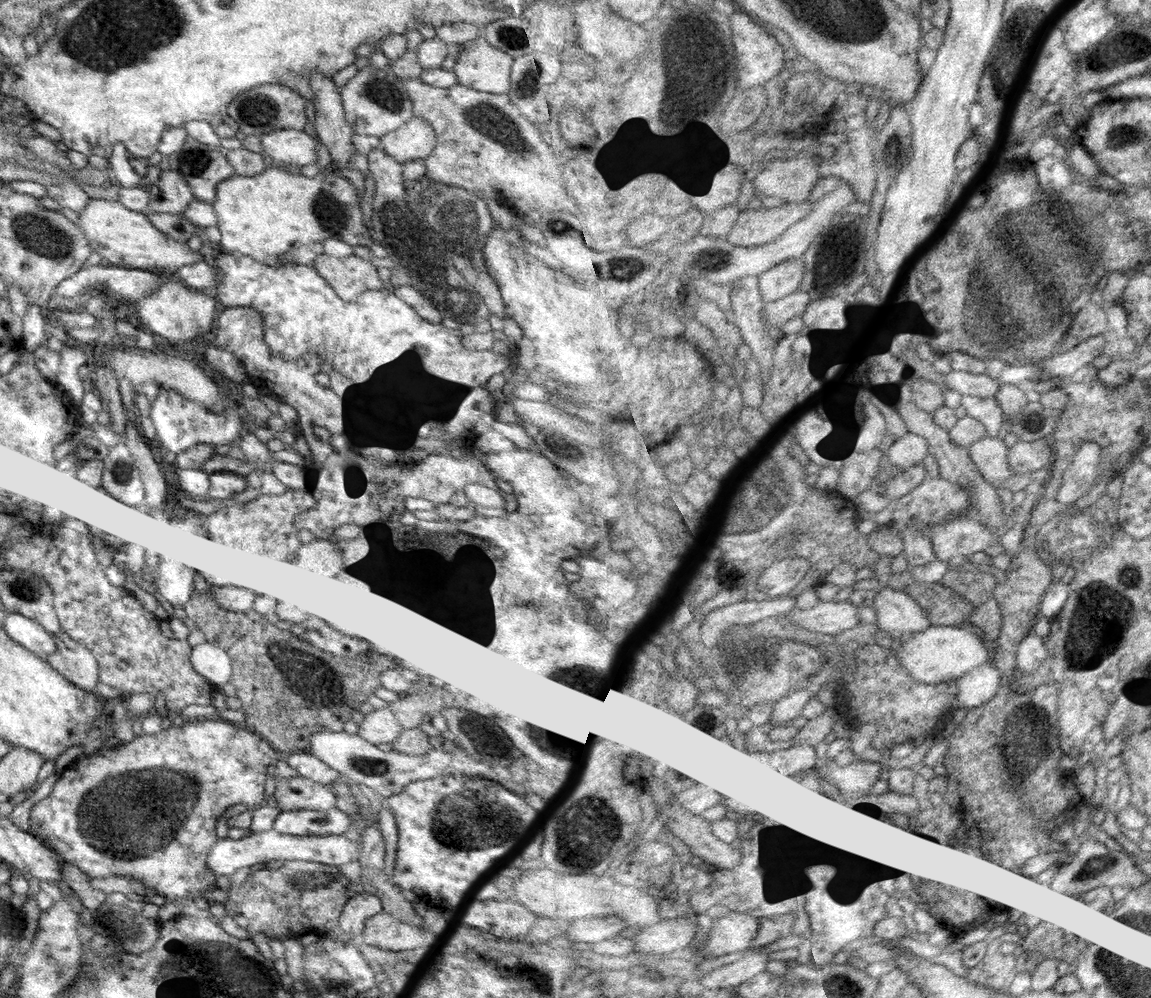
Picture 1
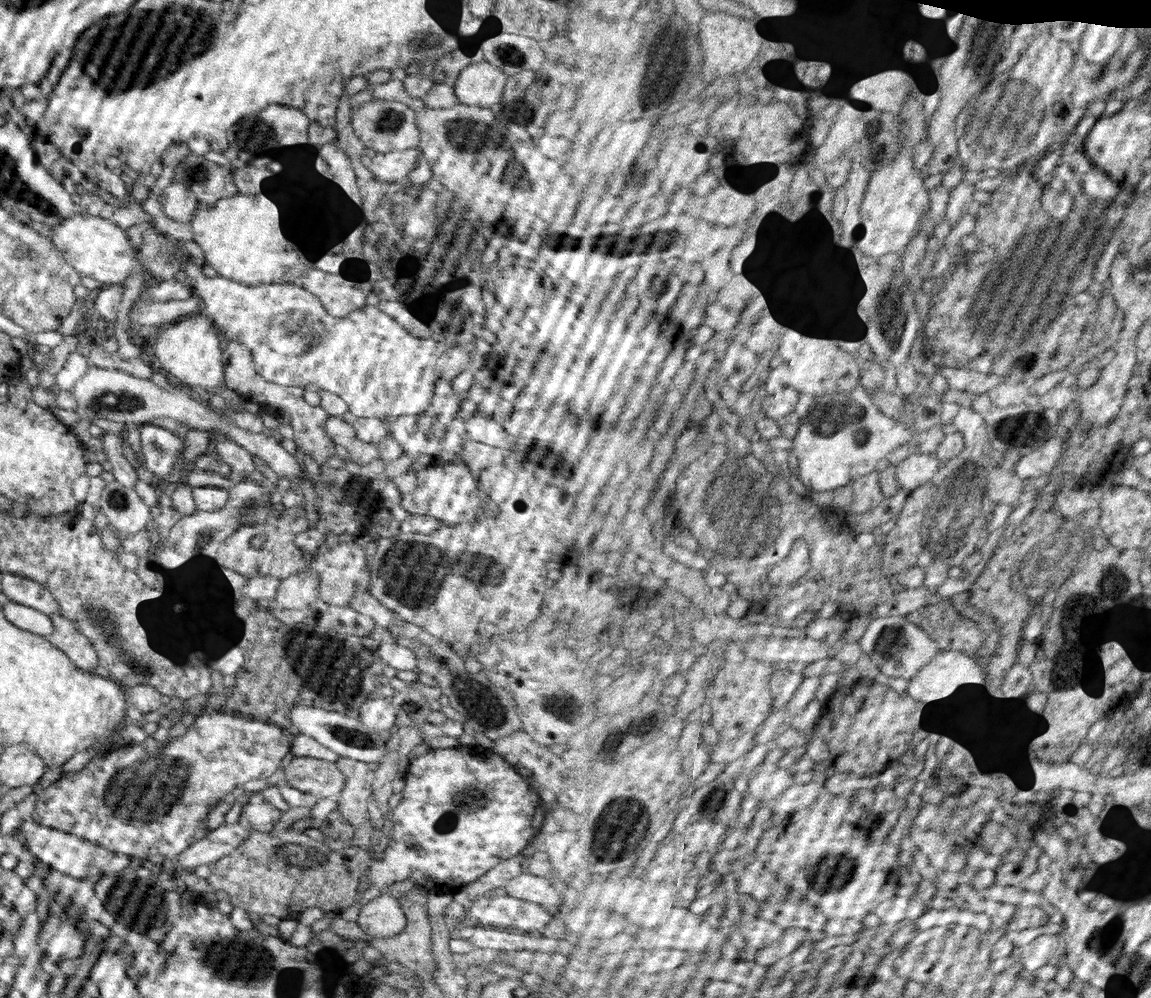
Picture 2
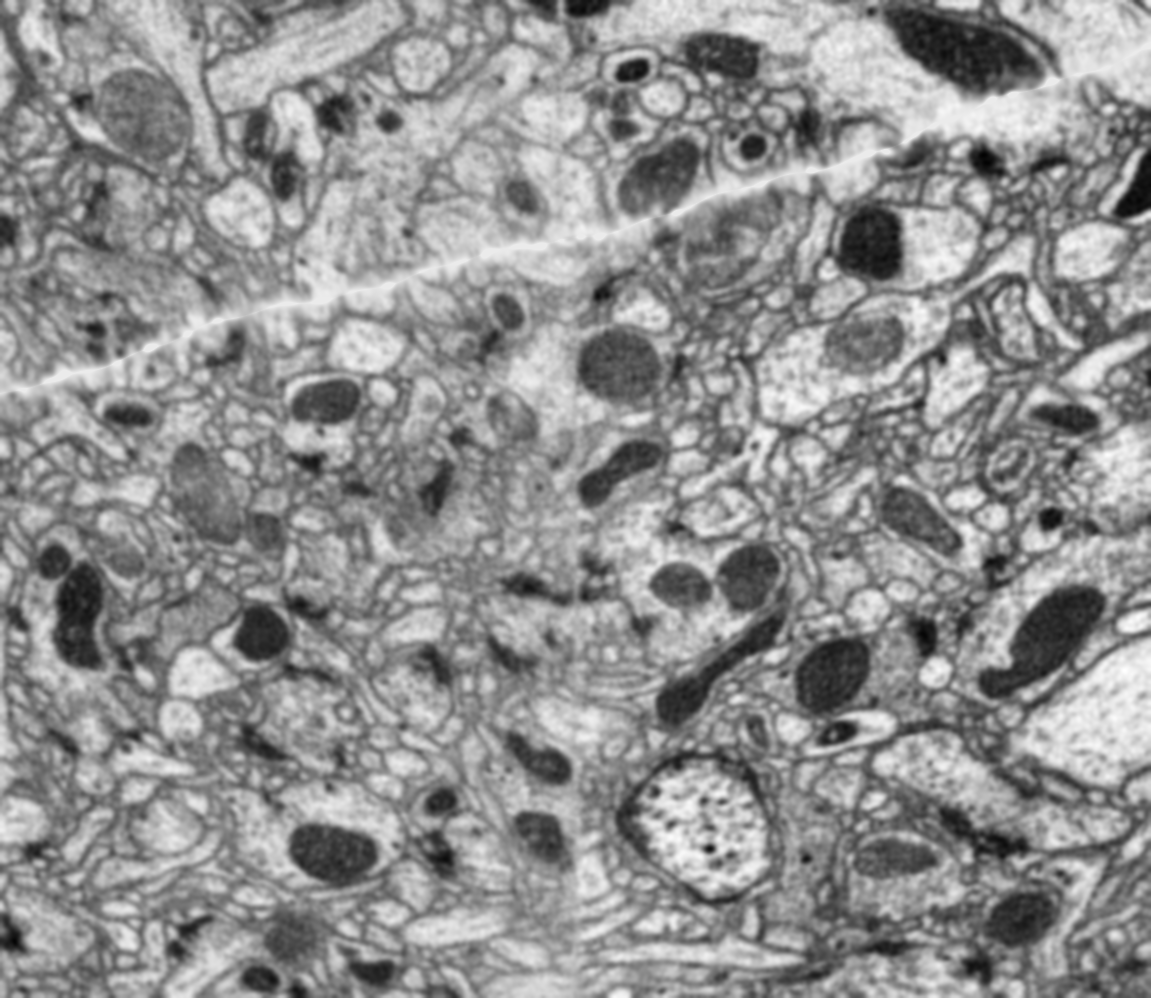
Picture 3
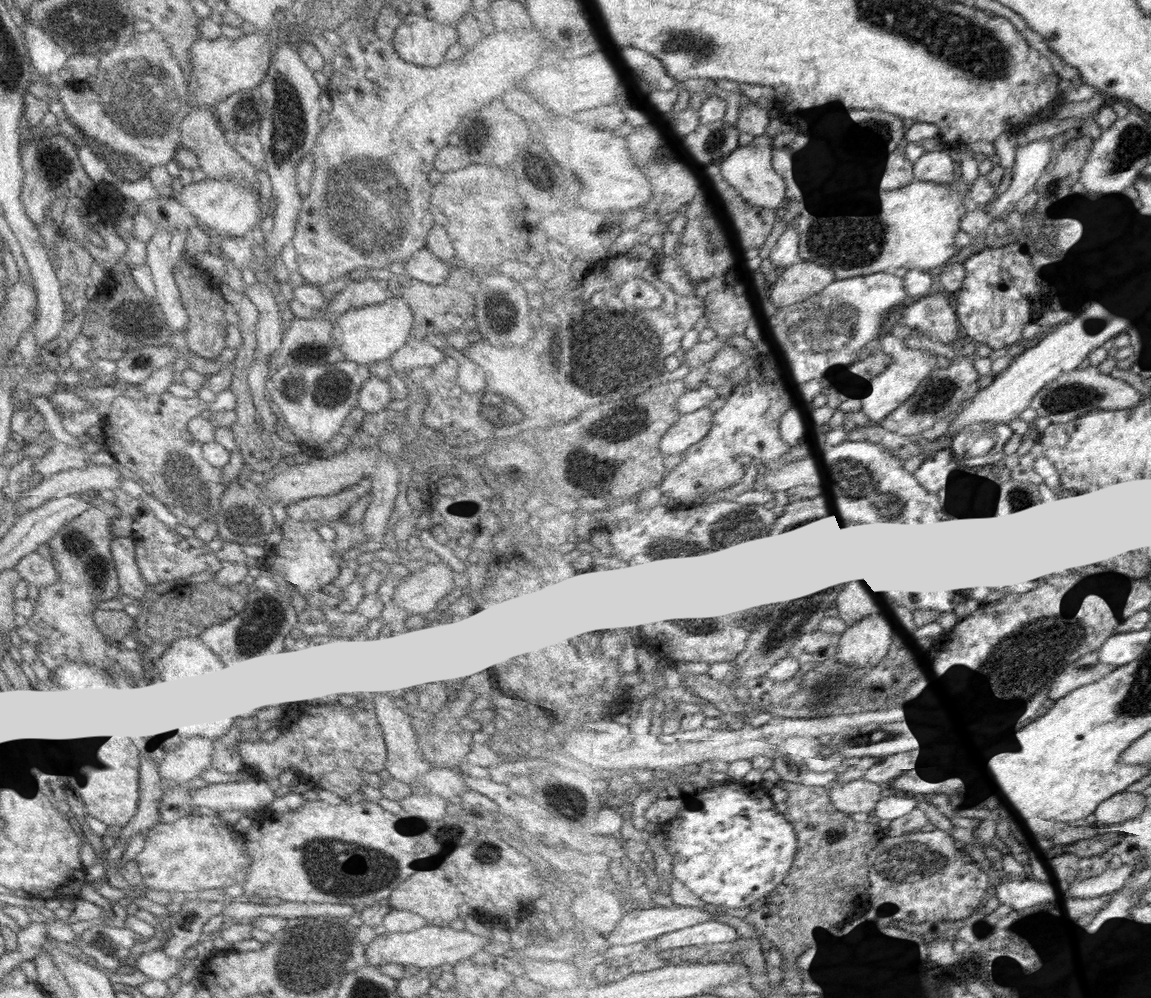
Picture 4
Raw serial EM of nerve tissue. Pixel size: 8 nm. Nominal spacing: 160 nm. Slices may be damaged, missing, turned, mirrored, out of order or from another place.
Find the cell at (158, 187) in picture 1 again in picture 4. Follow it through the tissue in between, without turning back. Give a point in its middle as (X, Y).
(936, 166)

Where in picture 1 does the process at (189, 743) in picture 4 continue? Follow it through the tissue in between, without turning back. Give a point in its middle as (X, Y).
(974, 690)

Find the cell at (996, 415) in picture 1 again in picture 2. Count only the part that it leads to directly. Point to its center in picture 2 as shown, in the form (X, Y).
(938, 520)

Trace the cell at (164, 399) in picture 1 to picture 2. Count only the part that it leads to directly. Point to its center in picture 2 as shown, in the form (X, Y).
(159, 447)

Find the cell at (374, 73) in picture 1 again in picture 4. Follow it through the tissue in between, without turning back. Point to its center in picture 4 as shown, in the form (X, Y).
(700, 149)

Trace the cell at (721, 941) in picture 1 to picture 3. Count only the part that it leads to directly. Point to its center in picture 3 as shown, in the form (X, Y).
(385, 912)

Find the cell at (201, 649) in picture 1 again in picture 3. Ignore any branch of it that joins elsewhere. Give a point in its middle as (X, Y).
(937, 673)

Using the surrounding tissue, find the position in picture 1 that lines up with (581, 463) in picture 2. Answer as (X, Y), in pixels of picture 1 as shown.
(595, 457)

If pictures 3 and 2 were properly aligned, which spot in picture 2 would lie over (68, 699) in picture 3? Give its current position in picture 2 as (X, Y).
(1086, 712)

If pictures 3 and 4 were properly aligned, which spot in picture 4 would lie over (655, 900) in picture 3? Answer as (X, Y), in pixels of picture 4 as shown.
(670, 916)

